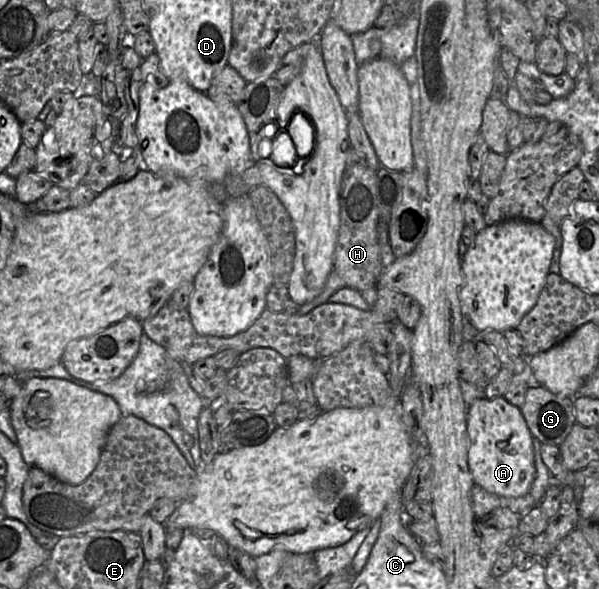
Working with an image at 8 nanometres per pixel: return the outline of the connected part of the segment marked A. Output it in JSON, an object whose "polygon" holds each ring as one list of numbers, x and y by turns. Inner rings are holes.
{"polygon":[[504,397,480,398,467,408,468,466,474,484,505,498,525,496,535,479,533,435,521,409]]}

